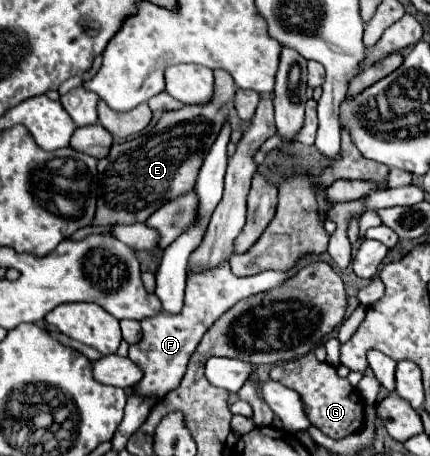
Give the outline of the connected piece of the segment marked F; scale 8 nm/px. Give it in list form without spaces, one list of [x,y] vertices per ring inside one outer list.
[[[224,262],[222,268],[214,268],[214,270],[200,272],[200,274],[190,274],[188,286],[186,286],[184,308],[178,316],[160,312],[154,318],[146,318],[140,322],[142,324],[142,340],[138,344],[132,344],[130,354],[128,354],[130,360],[134,364],[138,364],[144,372],[144,378],[138,382],[138,388],[134,388],[134,392],[146,394],[146,396],[156,394],[162,398],[164,394],[174,390],[174,386],[178,386],[178,382],[182,380],[182,376],[186,372],[186,364],[188,364],[190,356],[194,354],[200,338],[212,326],[214,320],[218,320],[236,302],[250,298],[254,294],[272,290],[272,288],[278,288],[288,278],[290,276],[280,270],[264,270],[264,272],[248,276],[248,278],[238,278],[230,272],[228,262]]]

